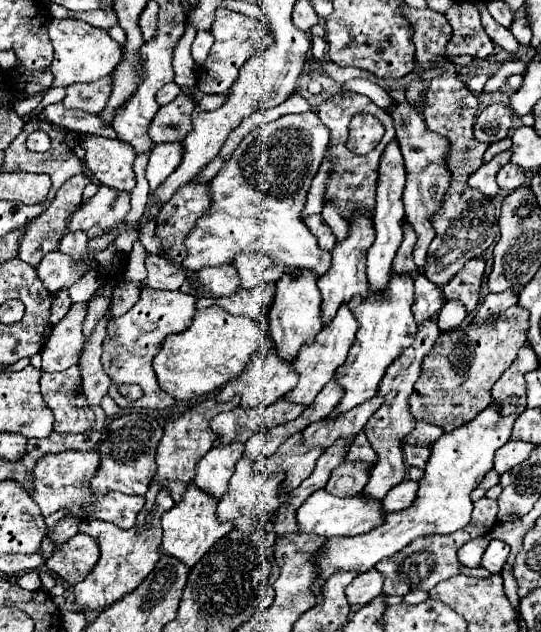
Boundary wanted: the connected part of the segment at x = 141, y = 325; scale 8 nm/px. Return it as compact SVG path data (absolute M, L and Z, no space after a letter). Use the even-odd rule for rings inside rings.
M148 289L140 291L140 301L124 315L108 321L106 339L102 343L102 365L112 379L110 395L120 407L142 407L142 409L164 409L174 405L174 399L164 393L158 385L158 379L152 369L152 359L158 353L162 341L170 333L180 333L190 327L192 317L196 313L198 297L192 293L180 291L164 291L164 289ZM120 385L140 385L142 397L138 401L130 401L124 397L118 387Z

